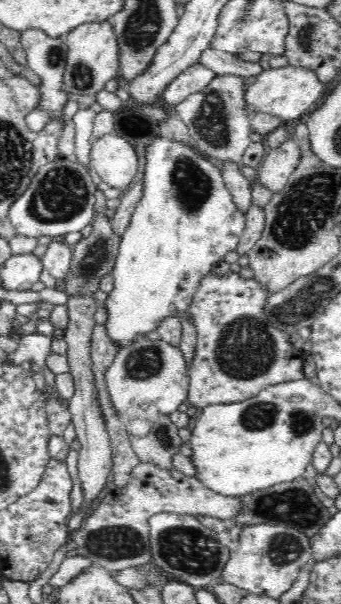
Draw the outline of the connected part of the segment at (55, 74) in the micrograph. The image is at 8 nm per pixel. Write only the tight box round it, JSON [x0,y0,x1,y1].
[20,28,69,132]

